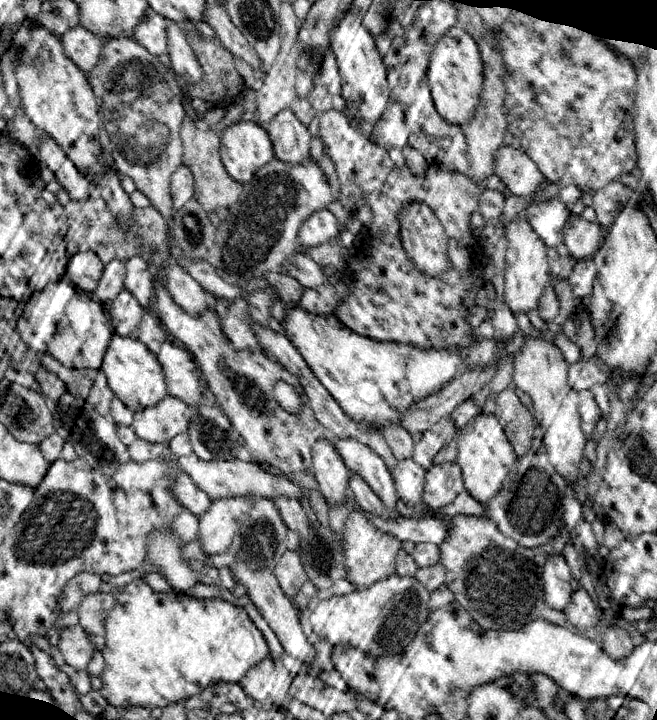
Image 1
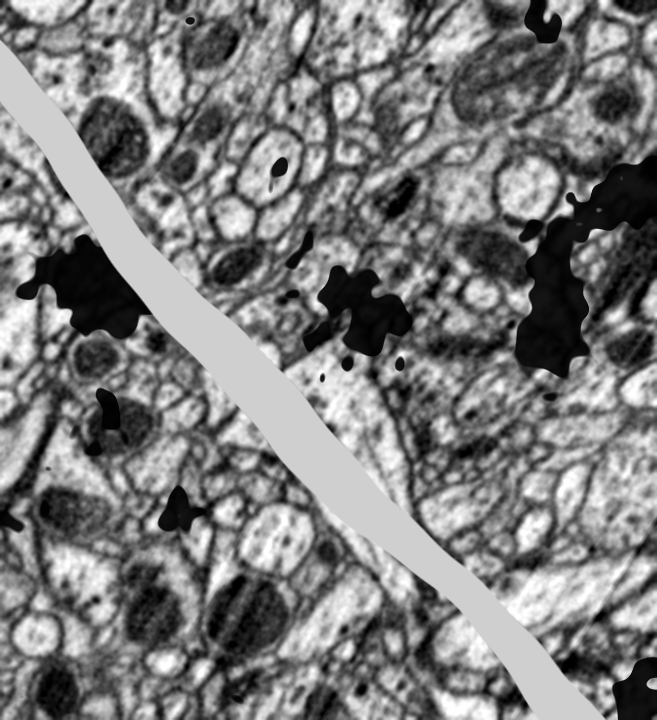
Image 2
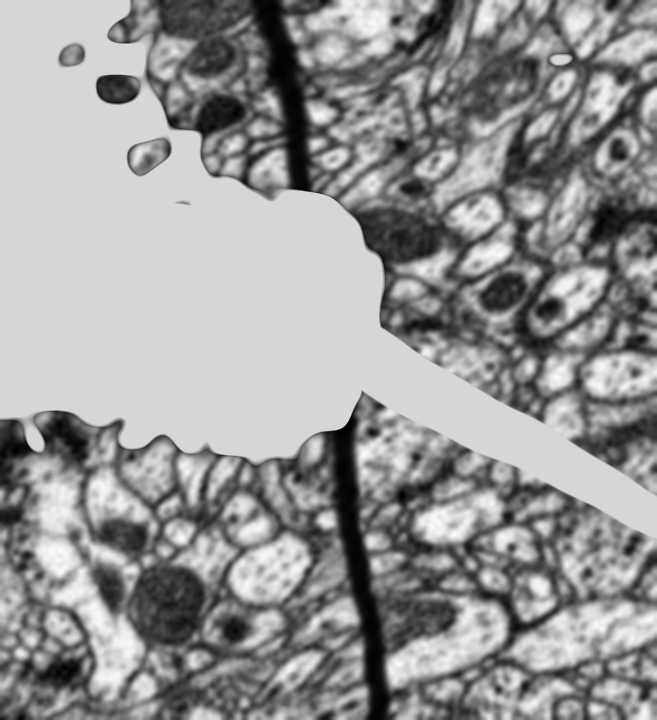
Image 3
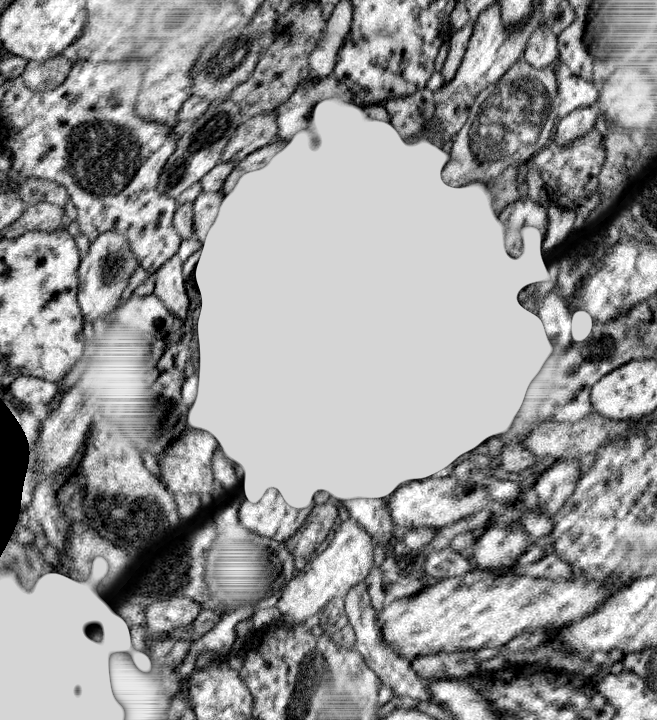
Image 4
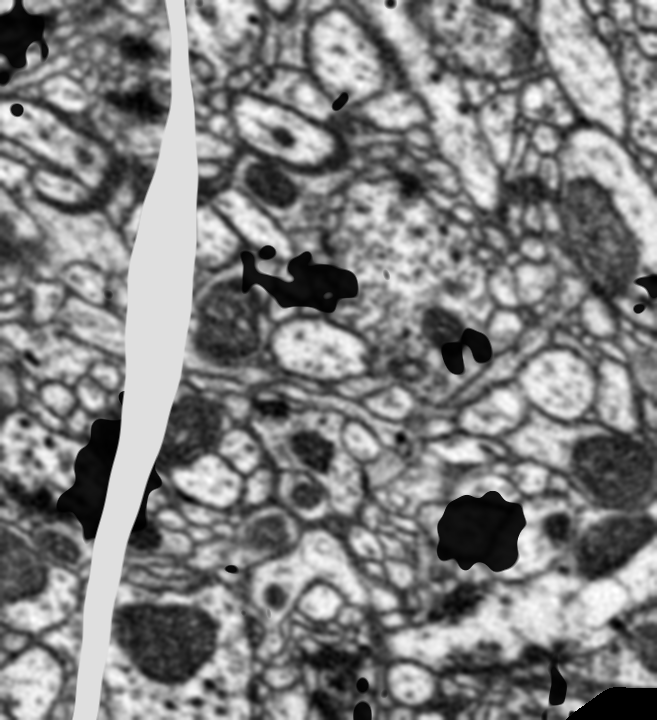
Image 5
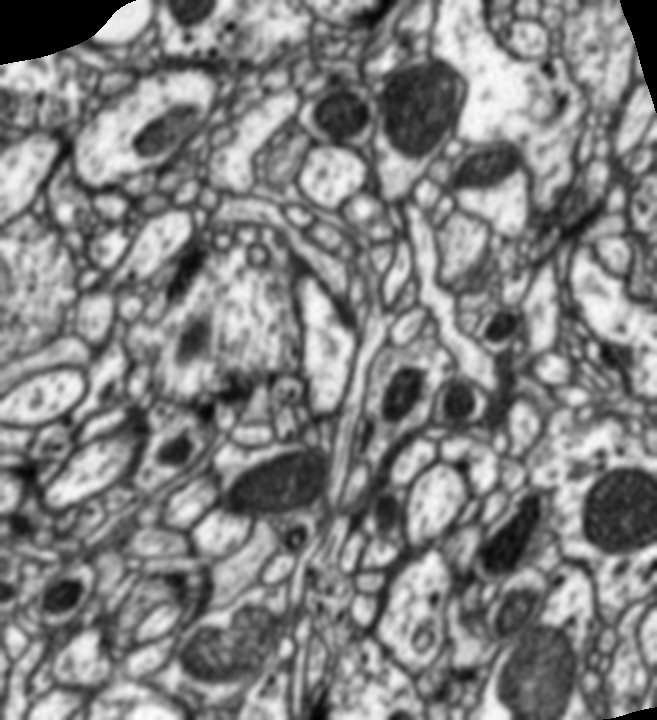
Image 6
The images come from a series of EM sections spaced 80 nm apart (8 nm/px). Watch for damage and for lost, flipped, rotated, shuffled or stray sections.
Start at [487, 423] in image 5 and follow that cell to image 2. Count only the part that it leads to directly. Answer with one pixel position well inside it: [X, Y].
[232, 512]

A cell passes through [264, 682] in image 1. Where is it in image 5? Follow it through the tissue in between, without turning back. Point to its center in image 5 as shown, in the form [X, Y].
[410, 685]

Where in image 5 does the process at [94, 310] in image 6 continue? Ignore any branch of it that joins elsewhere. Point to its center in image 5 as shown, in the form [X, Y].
[394, 111]

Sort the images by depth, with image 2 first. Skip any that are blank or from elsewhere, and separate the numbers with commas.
2, 4, 1, 6, 3, 5

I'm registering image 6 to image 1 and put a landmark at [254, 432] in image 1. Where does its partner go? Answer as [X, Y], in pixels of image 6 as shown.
[429, 382]

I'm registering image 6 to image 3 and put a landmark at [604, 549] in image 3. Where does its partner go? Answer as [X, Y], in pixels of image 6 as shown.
[19, 272]

